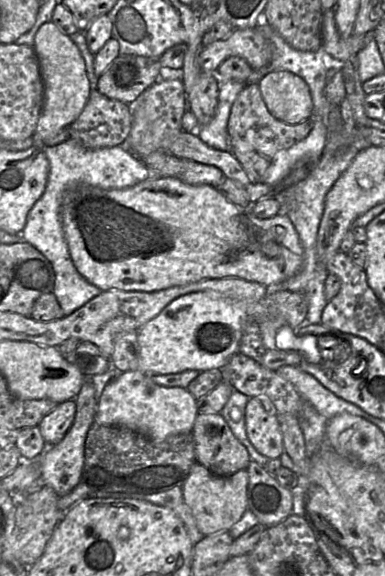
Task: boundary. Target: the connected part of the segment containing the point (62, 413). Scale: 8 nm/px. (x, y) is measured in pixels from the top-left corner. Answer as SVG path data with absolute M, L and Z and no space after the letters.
M74 400L56 404L38 424L39 430L48 446L58 444L71 427L76 413Z

